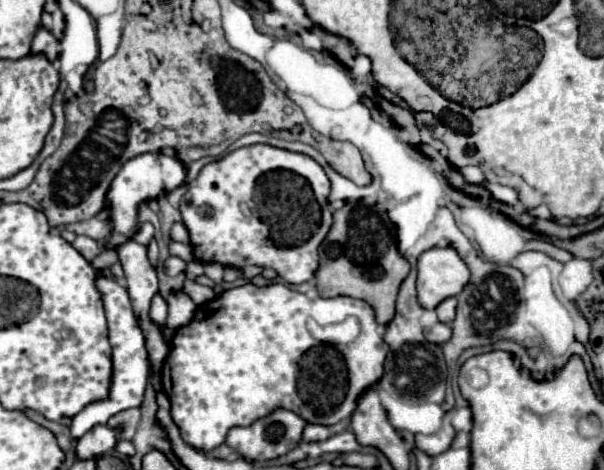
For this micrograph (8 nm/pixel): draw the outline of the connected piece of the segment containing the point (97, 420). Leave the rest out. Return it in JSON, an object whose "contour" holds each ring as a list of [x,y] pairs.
{"contour":[[[99,276],[97,278],[97,290],[103,296],[105,304],[105,316],[107,316],[107,326],[109,326],[109,342],[113,348],[113,374],[111,374],[111,386],[109,386],[109,396],[99,402],[87,404],[79,414],[73,416],[71,424],[71,436],[77,440],[83,434],[87,434],[93,426],[105,424],[111,416],[115,416],[121,410],[127,408],[137,408],[143,402],[145,388],[149,384],[151,376],[151,362],[149,362],[149,352],[145,346],[145,336],[139,326],[139,320],[133,312],[133,306],[129,302],[125,286],[113,278],[113,276]]]}

